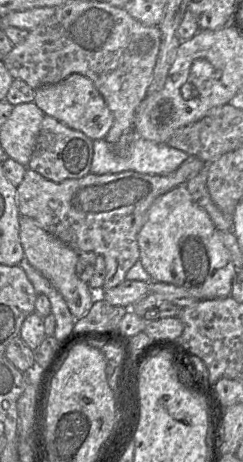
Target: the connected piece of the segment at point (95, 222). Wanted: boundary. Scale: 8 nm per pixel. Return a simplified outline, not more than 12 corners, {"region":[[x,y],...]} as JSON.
{"region":[[204,167],[50,181],[26,168],[20,215],[105,260],[105,292],[139,259],[160,195]]}

